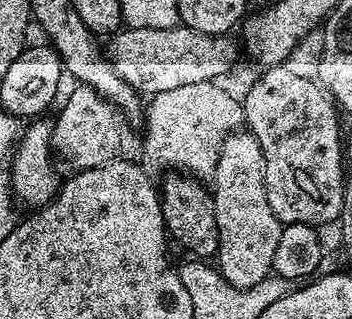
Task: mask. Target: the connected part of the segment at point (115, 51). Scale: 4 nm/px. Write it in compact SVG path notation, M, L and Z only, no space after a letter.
M183 25L171 28L122 28L112 35L107 42L107 57L142 96L152 96L159 92L171 92L171 88L183 88L183 84L199 84L221 80L221 77L237 62L239 46L232 42L232 37L224 34L204 34L195 32Z

